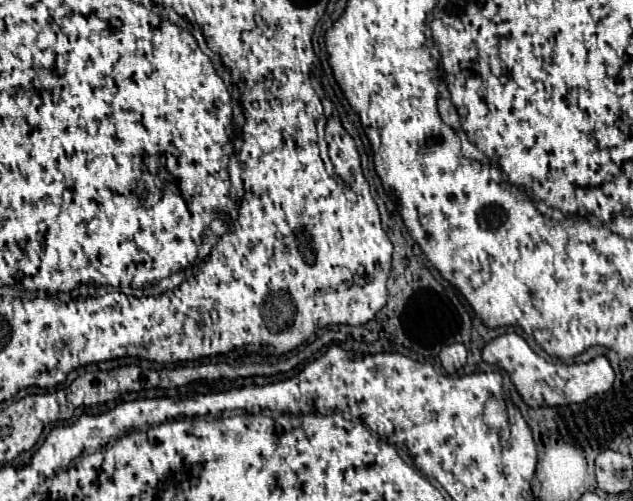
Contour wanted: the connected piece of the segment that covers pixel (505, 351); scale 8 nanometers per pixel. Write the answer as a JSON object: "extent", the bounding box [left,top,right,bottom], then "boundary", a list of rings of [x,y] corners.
{"extent":[482,333,616,407],"boundary":[[[506,333],[492,339],[484,347],[482,359],[490,365],[498,365],[510,375],[516,391],[520,393],[520,397],[528,407],[558,407],[558,405],[582,403],[592,395],[606,393],[616,379],[614,369],[610,367],[606,355],[598,355],[596,359],[580,364],[548,363],[540,355],[536,355],[528,347],[528,343],[516,333]]]}

